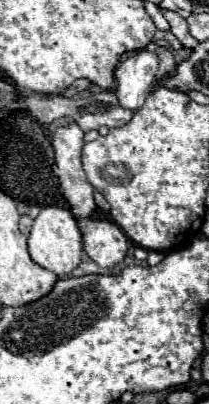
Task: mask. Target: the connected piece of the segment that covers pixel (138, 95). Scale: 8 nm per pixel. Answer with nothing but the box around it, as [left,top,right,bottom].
[114,51,158,109]

